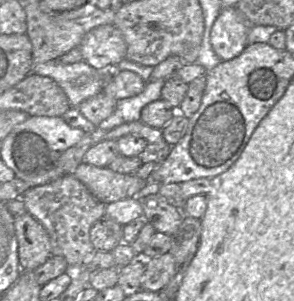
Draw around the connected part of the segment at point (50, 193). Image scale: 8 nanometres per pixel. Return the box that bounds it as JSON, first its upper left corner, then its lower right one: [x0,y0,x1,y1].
[20,174,106,270]

